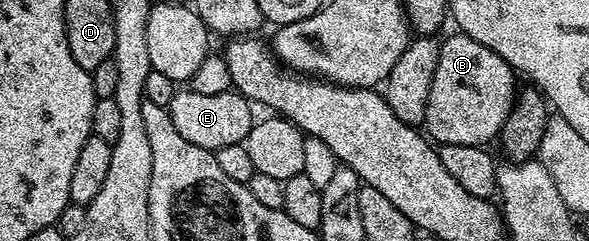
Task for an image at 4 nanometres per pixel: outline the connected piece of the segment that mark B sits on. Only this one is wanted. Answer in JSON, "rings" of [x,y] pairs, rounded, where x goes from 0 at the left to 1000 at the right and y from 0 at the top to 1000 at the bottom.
{"rings":[[[791,137],[771,141],[749,170],[745,278],[739,278],[739,328],[732,328],[718,535],[744,606],[759,593],[829,606],[830,585],[849,573],[854,510],[861,510],[861,477],[881,382],[879,324],[874,290],[840,228],[840,212],[820,195],[820,178],[806,178]]]}

